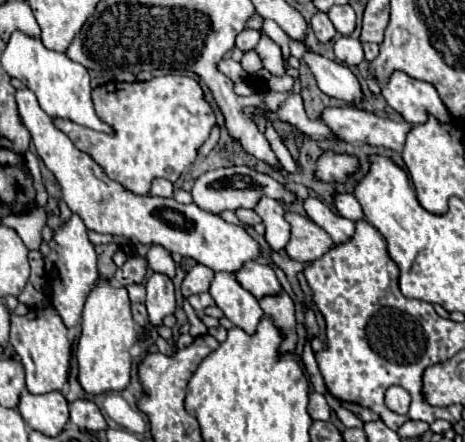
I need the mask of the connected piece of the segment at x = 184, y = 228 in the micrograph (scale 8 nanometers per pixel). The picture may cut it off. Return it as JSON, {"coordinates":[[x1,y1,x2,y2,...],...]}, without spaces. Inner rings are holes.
{"coordinates":[[16,90,16,102,20,118,32,134,38,156,60,184,62,200,68,204,72,214,82,218,88,230,126,236,146,246,160,244,170,252,194,258,198,264,204,264,214,272,236,272,246,260,254,260,258,256,258,242,244,228,228,224,218,214,206,212,194,202,180,204,174,198,138,196,110,180,90,154,78,150,64,132,54,128,52,118,40,108,32,90]]}

